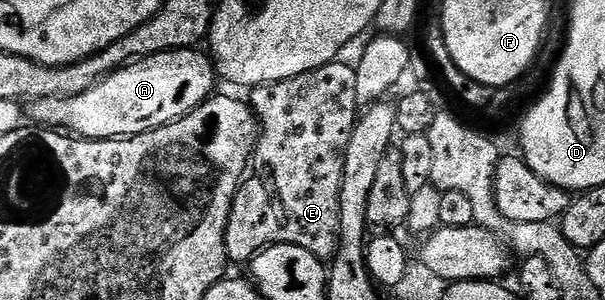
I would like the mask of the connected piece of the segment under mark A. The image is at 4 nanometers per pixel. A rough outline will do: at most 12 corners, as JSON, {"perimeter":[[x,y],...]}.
{"perimeter":[[201,49],[140,58],[71,98],[36,98],[35,123],[131,138],[215,93]]}

